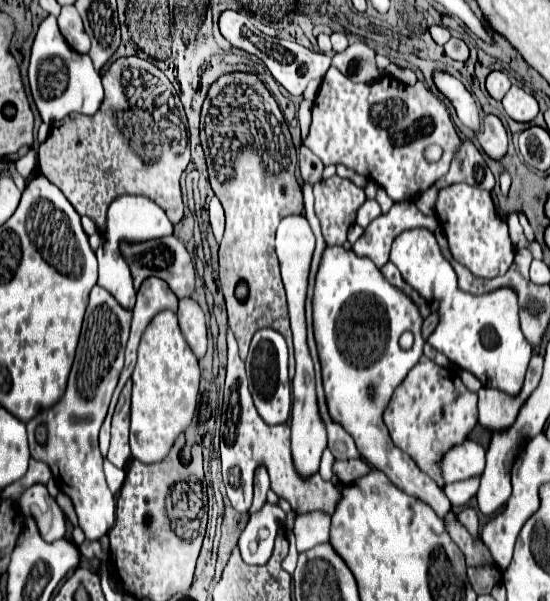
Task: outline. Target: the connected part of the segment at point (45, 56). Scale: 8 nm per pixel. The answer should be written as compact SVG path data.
M47 16L37 30L29 62L29 84L35 106L45 124L53 124L57 116L61 120L71 112L93 116L103 102L101 76L95 72L91 58L87 54L75 52L65 42L65 38L59 32L55 16Z

